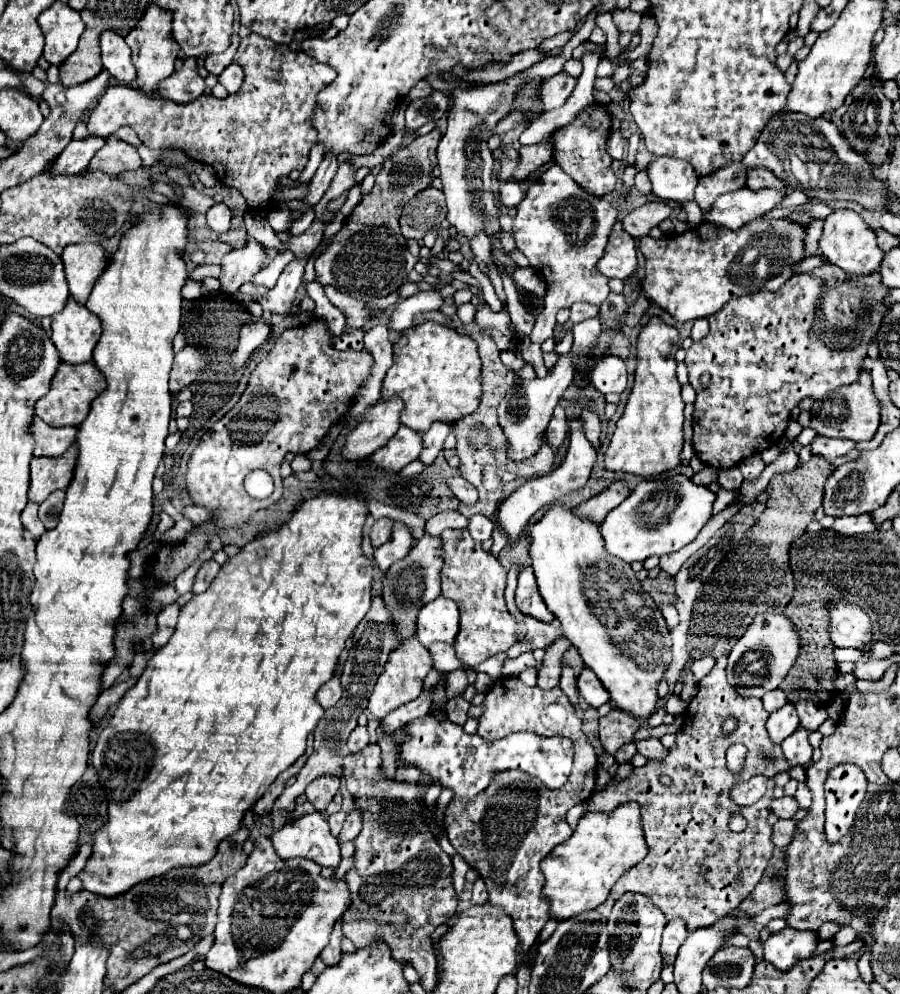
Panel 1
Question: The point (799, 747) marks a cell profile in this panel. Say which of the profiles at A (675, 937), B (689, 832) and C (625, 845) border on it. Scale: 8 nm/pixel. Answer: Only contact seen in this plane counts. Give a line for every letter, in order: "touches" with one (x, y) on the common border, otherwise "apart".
A: apart
B: touches (784, 757)
C: apart

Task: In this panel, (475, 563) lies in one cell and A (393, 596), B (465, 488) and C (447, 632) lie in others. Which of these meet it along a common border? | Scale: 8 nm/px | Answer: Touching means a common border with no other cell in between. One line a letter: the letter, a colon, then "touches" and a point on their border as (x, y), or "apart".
A: touches (442, 564)
B: apart
C: touches (458, 613)

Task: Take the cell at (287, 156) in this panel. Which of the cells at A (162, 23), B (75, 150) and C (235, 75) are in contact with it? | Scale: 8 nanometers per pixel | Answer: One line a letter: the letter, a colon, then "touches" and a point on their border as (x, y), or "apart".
A: touches (147, 93)
B: touches (97, 136)
C: touches (243, 77)

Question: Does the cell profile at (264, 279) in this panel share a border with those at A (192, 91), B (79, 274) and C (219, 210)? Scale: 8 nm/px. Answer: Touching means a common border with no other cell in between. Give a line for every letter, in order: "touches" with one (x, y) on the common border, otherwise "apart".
A: apart
B: apart
C: apart

